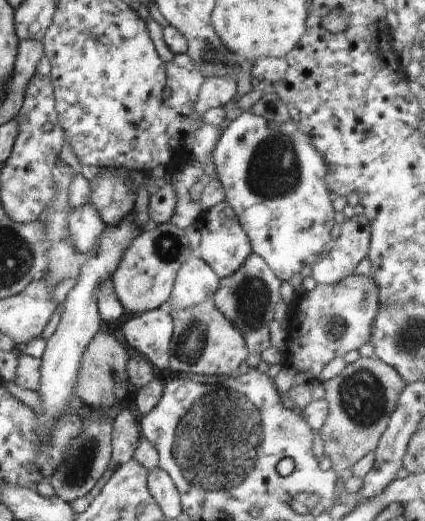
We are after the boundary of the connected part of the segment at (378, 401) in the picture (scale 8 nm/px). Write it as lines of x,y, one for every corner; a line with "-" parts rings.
361,356
356,362
347,364
332,380
325,382
328,416
318,432
324,440
324,454
330,458
331,469
337,475
347,468
351,469
366,454
375,452
396,408
398,395
406,385
392,366
375,356

